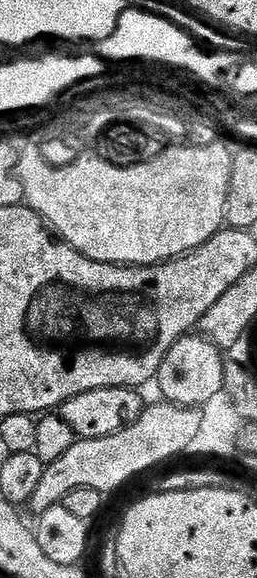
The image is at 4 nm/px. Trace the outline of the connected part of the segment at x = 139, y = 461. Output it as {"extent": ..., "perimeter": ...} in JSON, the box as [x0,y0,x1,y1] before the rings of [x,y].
{"extent":[30,400,202,515],"perimeter":[[[161,400],[159,404],[149,404],[133,425],[106,439],[76,440],[74,447],[70,447],[62,459],[54,459],[54,463],[45,465],[42,481],[30,502],[33,514],[38,515],[61,504],[66,495],[70,495],[70,491],[82,487],[94,487],[94,491],[112,495],[115,489],[122,488],[131,477],[186,452],[190,447],[192,449],[201,430],[202,413],[172,401]]]}

